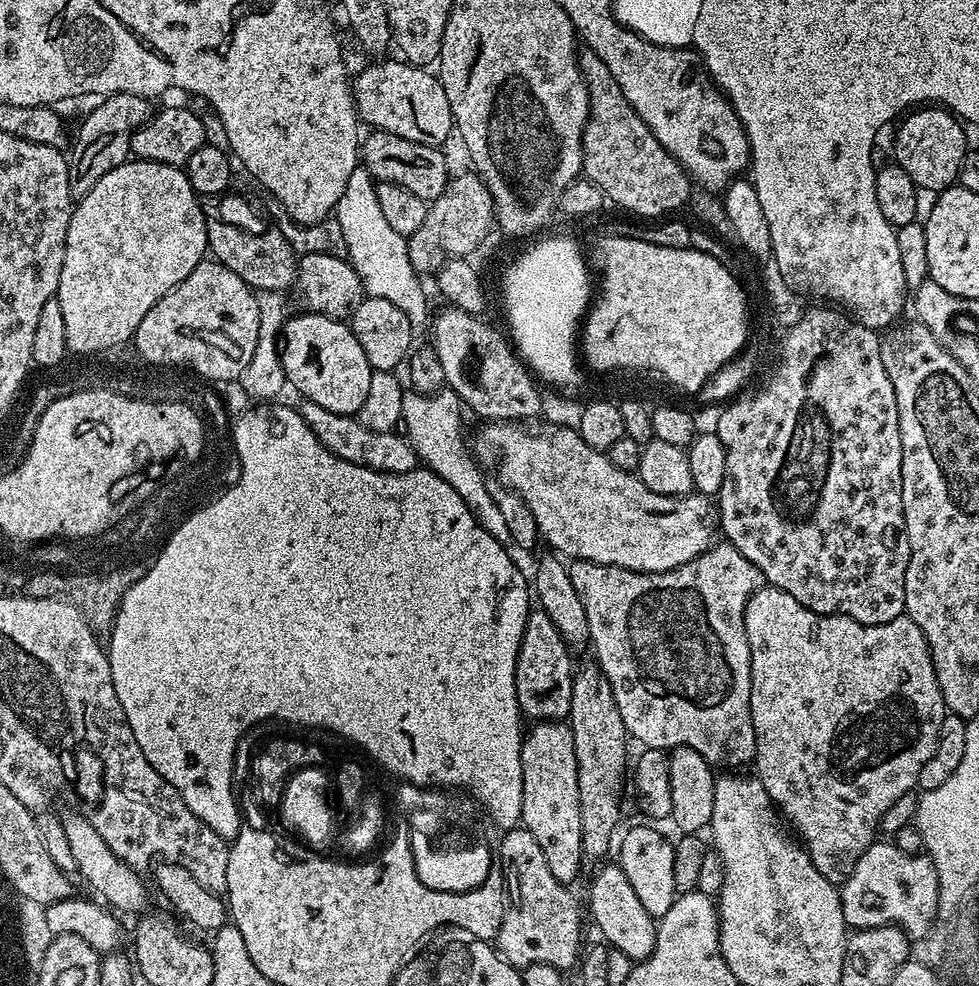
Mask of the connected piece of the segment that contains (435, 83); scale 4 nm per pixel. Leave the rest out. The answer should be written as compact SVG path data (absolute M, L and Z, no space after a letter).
M400 58L388 59L369 63L372 65L362 69L360 77L351 81L357 117L365 125L373 124L373 129L409 139L410 142L437 149L444 146L448 135L453 135L454 125L450 102L439 79L433 73L431 76L427 67L409 64Z

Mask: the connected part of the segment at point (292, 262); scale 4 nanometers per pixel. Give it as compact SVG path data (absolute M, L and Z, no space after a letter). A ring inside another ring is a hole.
M212 214L206 219L206 234L211 259L234 270L234 274L238 274L238 278L242 278L242 282L246 282L249 288L256 292L287 293L295 285L298 256L297 253L292 253L292 248L282 233L267 230L249 236Z

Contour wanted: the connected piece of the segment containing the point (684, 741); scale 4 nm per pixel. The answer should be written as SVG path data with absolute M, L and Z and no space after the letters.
M716 542L701 556L696 556L682 566L671 568L669 572L635 572L629 568L595 564L589 560L572 560L567 567L574 589L578 592L582 605L585 606L586 619L589 623L590 648L596 651L595 663L599 665L604 676L609 680L614 702L617 703L618 712L622 716L629 737L635 742L637 740L644 748L662 748L665 750L692 748L698 754L702 754L706 763L713 766L719 766L719 764L751 765L756 759L756 735L750 714L752 655L750 654L750 642L746 638L744 611L748 605L748 600L766 584L758 566L751 564L732 544Z

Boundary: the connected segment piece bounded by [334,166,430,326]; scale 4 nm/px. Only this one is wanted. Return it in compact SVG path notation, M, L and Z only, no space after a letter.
M363 166L356 167L354 174L350 174L346 190L342 190L342 198L338 198L334 213L338 226L342 226L343 251L368 296L394 302L394 306L406 314L413 326L427 325L430 320L428 300L420 289L421 277L414 266L410 266L408 241L402 234L390 230L390 222L386 222L382 206L378 206L376 185L376 180Z

